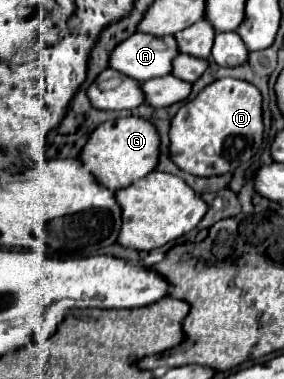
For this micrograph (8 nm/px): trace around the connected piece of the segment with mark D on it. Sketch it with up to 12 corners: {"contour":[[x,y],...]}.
{"contour":[[218,79],[172,119],[172,161],[234,173],[264,145],[262,93]]}

